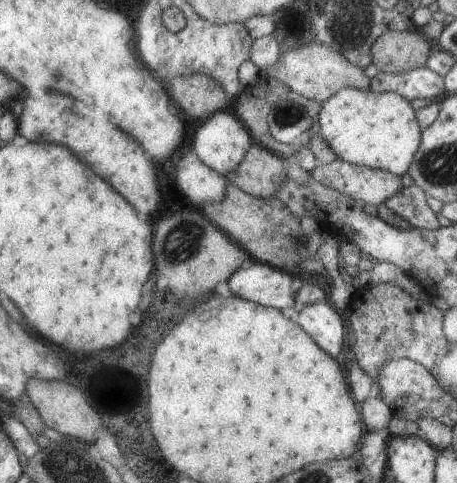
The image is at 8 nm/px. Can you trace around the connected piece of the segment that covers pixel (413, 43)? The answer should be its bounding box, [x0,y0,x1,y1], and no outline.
[372,28,433,74]

